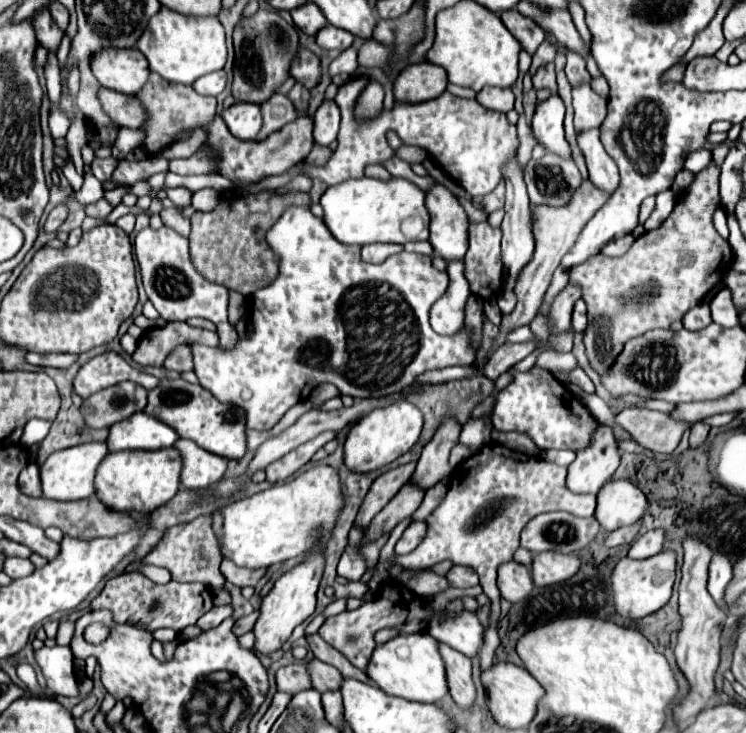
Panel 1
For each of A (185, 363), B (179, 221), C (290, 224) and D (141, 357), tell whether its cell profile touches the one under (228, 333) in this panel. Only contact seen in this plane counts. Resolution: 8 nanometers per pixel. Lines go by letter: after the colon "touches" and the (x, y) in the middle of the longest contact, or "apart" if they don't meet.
A: apart
B: touches (176, 232)
C: touches (231, 348)
D: touches (176, 320)

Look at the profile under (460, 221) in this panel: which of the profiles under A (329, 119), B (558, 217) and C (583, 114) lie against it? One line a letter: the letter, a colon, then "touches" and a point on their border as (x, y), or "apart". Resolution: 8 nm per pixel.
A: apart
B: apart
C: apart

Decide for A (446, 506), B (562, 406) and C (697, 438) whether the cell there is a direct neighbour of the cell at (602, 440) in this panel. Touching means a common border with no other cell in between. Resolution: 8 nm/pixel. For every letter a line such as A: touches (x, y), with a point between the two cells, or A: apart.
A: touches (576, 491)
B: touches (590, 439)
C: apart

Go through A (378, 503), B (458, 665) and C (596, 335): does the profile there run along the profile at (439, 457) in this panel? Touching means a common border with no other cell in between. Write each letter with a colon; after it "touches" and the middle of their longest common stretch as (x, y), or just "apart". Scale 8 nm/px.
A: touches (413, 472)
B: apart
C: apart

